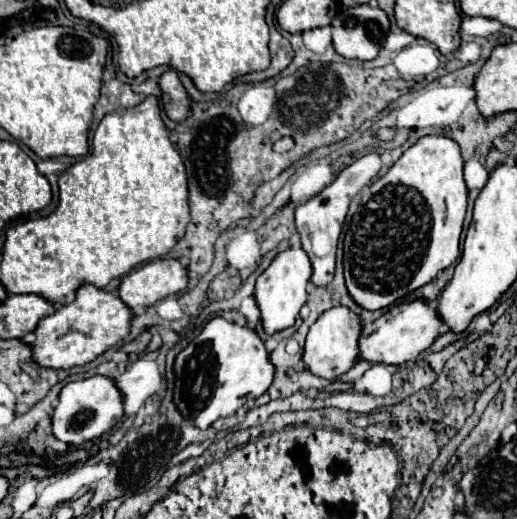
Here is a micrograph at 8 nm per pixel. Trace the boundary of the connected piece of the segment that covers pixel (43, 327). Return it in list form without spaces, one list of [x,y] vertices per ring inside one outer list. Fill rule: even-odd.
[[[83,285],[77,291],[77,299],[71,305],[59,307],[53,315],[45,317],[35,335],[37,341],[31,347],[33,359],[43,367],[71,369],[75,365],[87,365],[105,353],[109,347],[117,345],[129,335],[133,313],[127,303],[121,301],[119,293],[109,293],[97,289],[95,285]]]

